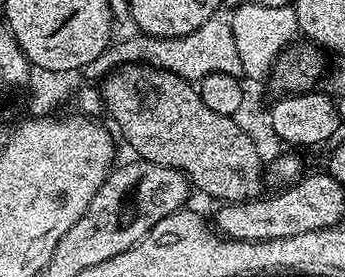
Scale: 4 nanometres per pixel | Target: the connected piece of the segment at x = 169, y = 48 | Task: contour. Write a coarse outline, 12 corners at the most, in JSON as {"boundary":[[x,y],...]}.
{"boundary":[[214,17],[189,35],[135,33],[82,69],[102,80],[145,64],[197,83],[243,75],[230,22]]}

